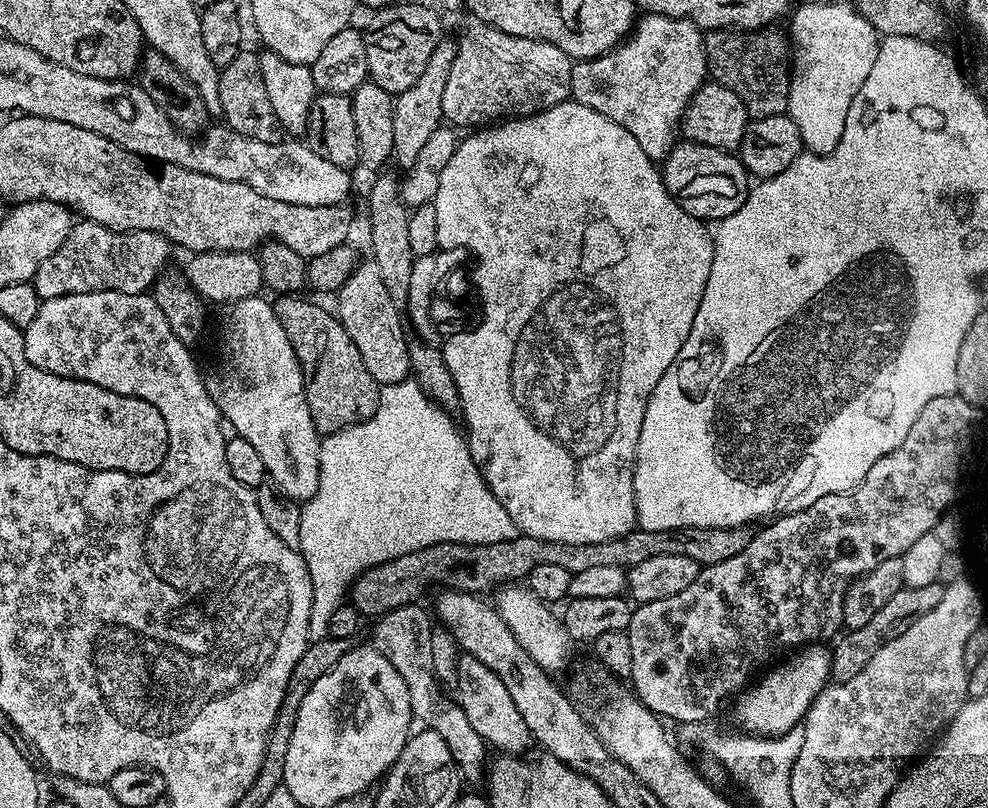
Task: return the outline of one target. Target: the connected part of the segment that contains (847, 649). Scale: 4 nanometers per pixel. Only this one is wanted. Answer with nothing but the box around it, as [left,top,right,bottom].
[830,582,945,684]

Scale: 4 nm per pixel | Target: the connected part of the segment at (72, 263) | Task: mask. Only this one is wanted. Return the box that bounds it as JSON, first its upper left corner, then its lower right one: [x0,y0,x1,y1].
[30,219,169,301]

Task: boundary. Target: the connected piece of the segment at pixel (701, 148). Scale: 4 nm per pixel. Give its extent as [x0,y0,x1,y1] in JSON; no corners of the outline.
[662,142,750,222]

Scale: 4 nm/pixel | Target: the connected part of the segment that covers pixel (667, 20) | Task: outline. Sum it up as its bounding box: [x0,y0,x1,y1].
[573,14,705,162]

